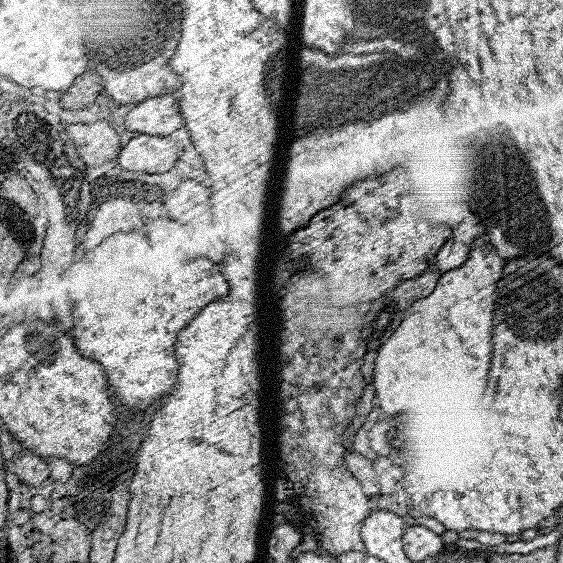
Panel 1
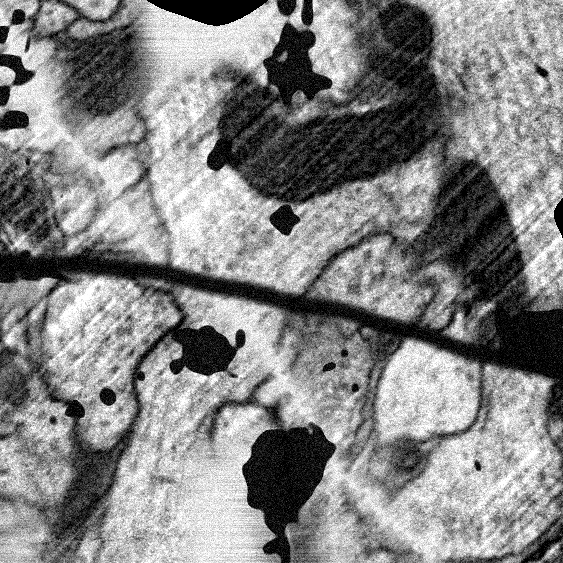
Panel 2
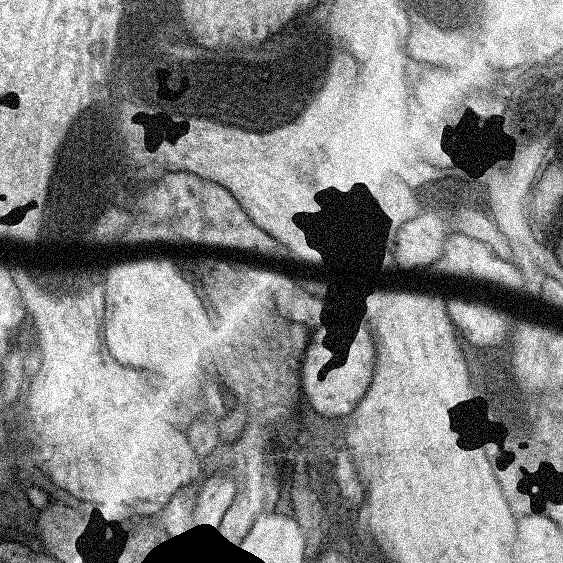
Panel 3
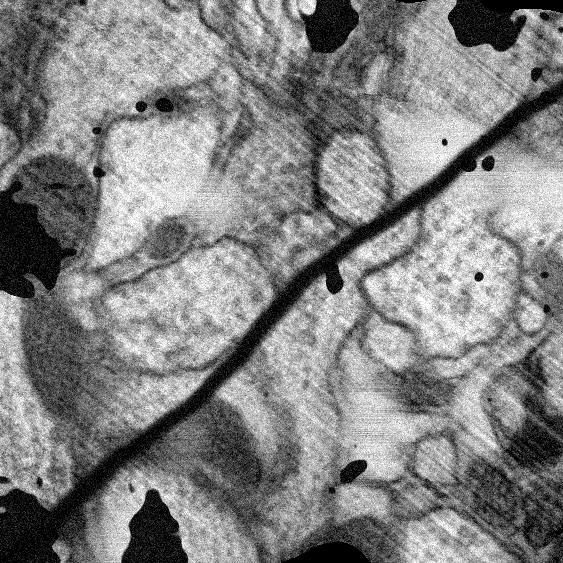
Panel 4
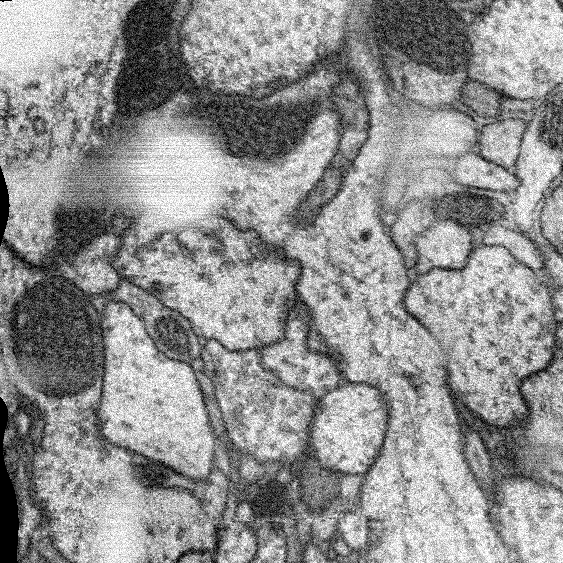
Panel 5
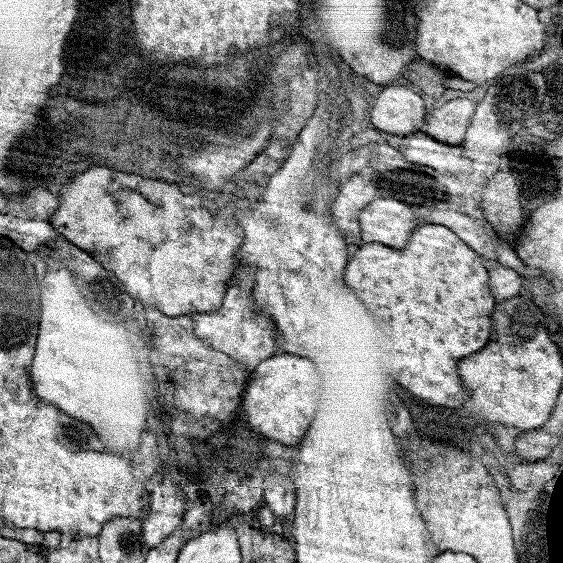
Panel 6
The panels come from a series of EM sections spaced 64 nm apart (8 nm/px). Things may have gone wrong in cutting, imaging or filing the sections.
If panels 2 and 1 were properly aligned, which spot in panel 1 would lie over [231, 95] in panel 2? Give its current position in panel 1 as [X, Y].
[272, 49]

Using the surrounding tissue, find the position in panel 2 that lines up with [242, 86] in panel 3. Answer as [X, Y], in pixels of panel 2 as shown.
[311, 148]

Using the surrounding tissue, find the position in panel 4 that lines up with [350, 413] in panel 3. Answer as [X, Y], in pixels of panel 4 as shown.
[370, 134]

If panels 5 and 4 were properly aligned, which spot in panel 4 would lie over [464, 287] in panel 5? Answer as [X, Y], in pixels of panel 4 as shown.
[421, 309]

